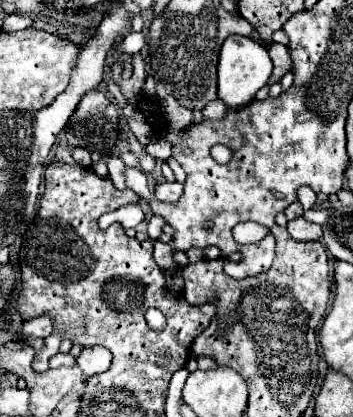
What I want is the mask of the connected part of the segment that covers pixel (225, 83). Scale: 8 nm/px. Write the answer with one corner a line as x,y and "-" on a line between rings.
230,35
220,51
220,63
218,63
218,97
226,103
230,109
238,109
248,105
256,91
262,89
272,75
272,59
268,57
268,51
264,45
254,41
252,37
242,35

